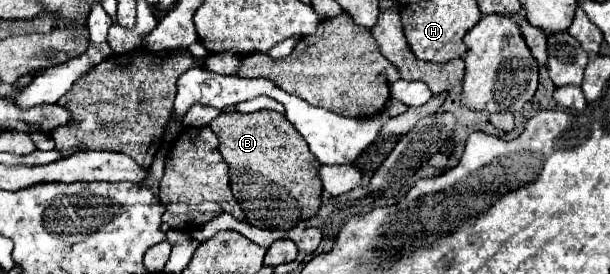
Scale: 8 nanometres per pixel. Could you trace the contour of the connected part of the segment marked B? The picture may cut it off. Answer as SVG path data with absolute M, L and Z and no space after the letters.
M222 111L210 129L222 139L222 157L230 167L230 187L246 221L262 229L290 229L320 209L320 163L296 127L276 111Z

